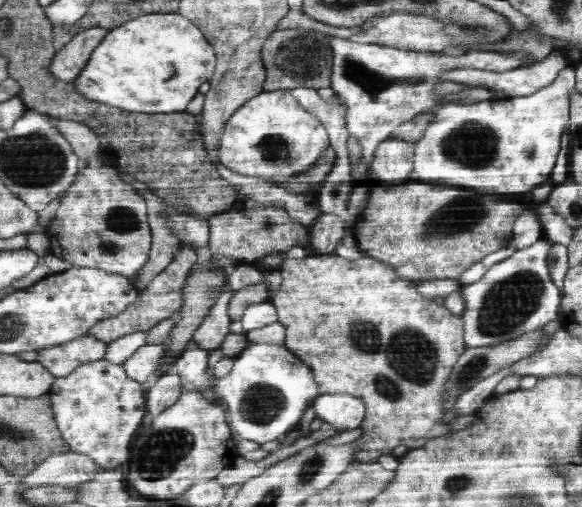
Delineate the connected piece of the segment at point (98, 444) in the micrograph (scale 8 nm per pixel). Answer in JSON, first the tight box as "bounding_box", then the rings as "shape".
{"bounding_box":[48,358,146,469],"shape":[[[102,358],[100,361],[79,365],[70,375],[57,377],[48,394],[55,422],[72,451],[86,454],[104,469],[126,465],[131,441],[146,422],[146,400],[141,383],[128,377],[123,364],[115,364]]]}

